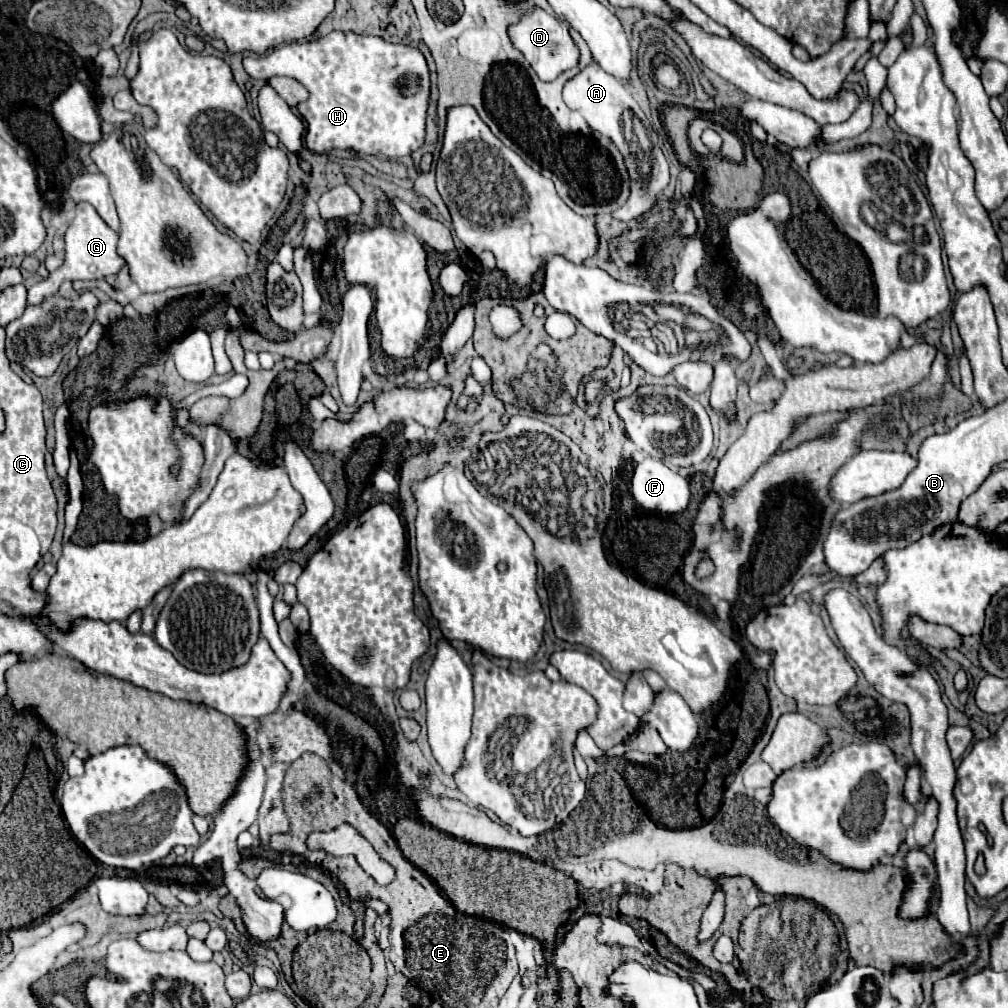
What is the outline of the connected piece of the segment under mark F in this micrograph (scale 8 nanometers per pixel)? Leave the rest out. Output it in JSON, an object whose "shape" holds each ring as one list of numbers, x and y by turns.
{"shape":[[655,458,637,464,631,492,641,508,661,514,679,514,691,500,689,480]]}

